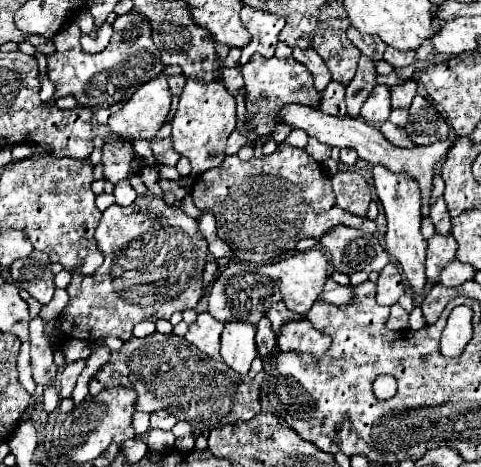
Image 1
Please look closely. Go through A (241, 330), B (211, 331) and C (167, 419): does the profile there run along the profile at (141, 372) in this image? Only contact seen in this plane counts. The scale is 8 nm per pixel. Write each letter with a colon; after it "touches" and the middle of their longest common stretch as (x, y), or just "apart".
A: touches (232, 368)
B: touches (200, 349)
C: touches (167, 411)

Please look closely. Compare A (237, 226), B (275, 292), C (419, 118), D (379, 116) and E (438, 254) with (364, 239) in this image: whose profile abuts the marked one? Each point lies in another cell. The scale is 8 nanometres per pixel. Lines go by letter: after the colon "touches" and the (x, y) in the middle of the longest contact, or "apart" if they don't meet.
A: touches (346, 226)
B: touches (327, 255)
C: apart
D: apart
E: apart

